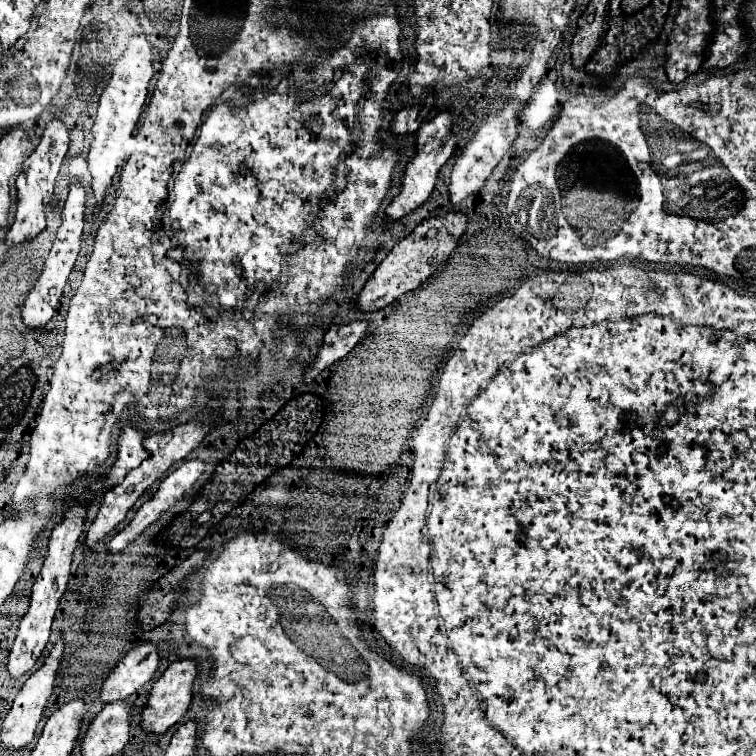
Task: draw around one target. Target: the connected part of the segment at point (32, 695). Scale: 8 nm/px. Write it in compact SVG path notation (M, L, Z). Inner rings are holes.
M63 636L55 642L51 654L47 656L47 660L43 662L43 666L35 672L31 672L31 676L25 680L25 684L21 686L5 722L3 722L3 732L1 732L1 742L5 748L23 748L27 744L31 744L33 736L35 736L35 728L37 728L37 722L41 720L41 714L43 714L43 708L47 706L51 694L53 694L53 684L57 680L57 674L61 670L61 662L63 662L63 650L65 650L65 640Z

